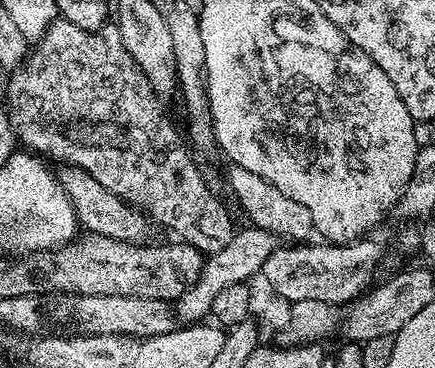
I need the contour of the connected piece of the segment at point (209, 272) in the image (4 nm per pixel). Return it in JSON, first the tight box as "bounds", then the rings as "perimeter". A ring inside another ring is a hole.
{"bounds":[177,228,280,324],"perimeter":[[[257,228],[239,229],[234,235],[232,244],[220,252],[209,255],[202,263],[202,271],[196,281],[191,282],[182,293],[181,298],[177,299],[178,314],[182,317],[181,321],[186,324],[194,324],[199,320],[205,319],[210,314],[212,304],[216,300],[216,295],[223,288],[229,288],[232,284],[241,282],[249,283],[250,277],[261,275],[262,265],[272,256],[272,252],[279,249],[280,239],[278,235],[259,230]]]}

